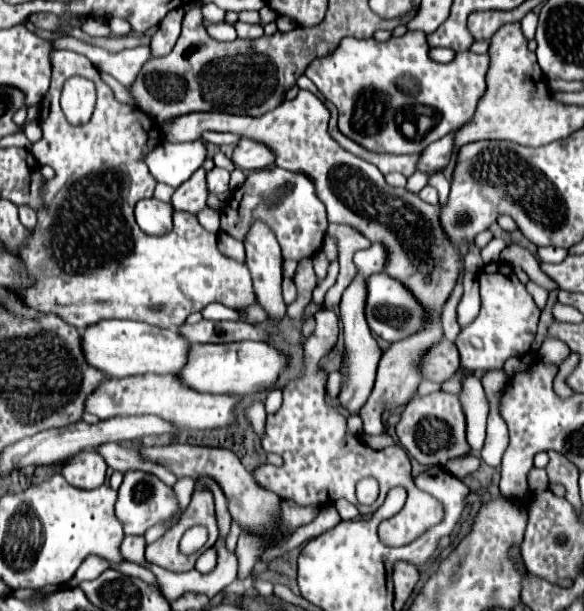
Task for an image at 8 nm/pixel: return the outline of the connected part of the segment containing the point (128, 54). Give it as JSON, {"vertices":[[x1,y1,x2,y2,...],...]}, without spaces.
{"vertices":[[61,36,51,40,53,48,65,48,65,50,73,50,77,54,85,54,101,72,111,74,113,78,117,78,123,86,131,88,141,66,149,60,149,46,139,46,139,48,131,48,131,50,123,50,119,54,109,54,97,46,85,44,73,36]]}

